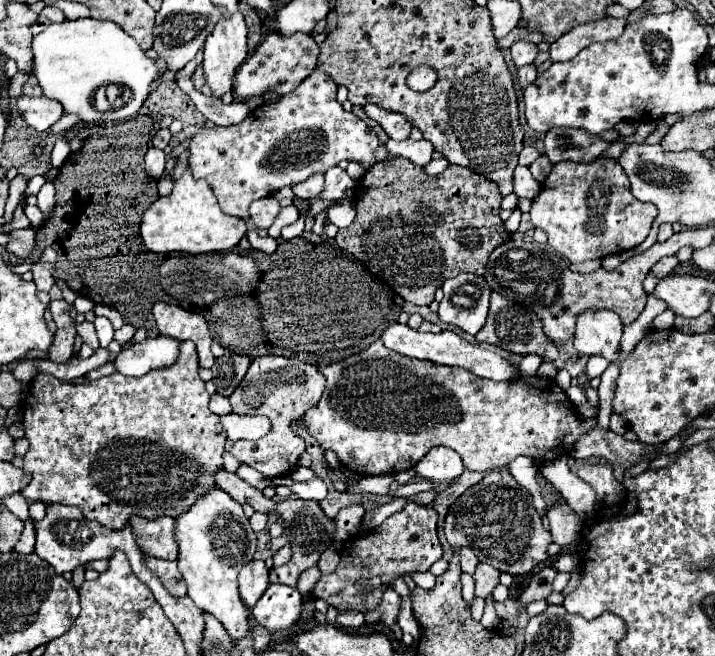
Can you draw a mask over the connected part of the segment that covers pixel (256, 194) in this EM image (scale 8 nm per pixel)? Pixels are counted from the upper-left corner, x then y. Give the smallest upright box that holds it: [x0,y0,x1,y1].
[188,71,378,219]

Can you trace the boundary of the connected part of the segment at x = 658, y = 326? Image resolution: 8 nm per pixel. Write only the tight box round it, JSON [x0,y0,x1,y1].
[652,309,674,331]

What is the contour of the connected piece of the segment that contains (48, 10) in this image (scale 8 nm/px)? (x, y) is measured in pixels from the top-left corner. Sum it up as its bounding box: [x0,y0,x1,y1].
[32,5,66,35]

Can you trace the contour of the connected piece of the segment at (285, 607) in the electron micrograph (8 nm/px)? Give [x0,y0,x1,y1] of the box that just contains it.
[252,583,302,631]

